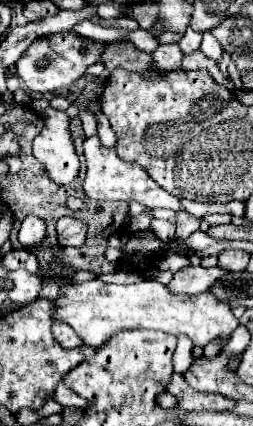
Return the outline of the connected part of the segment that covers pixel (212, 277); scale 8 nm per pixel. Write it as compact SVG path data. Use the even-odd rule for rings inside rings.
M186 266L180 272L176 272L168 288L174 294L200 294L200 292L208 292L220 278L224 278L224 274L228 274L228 270L220 266L214 268Z

